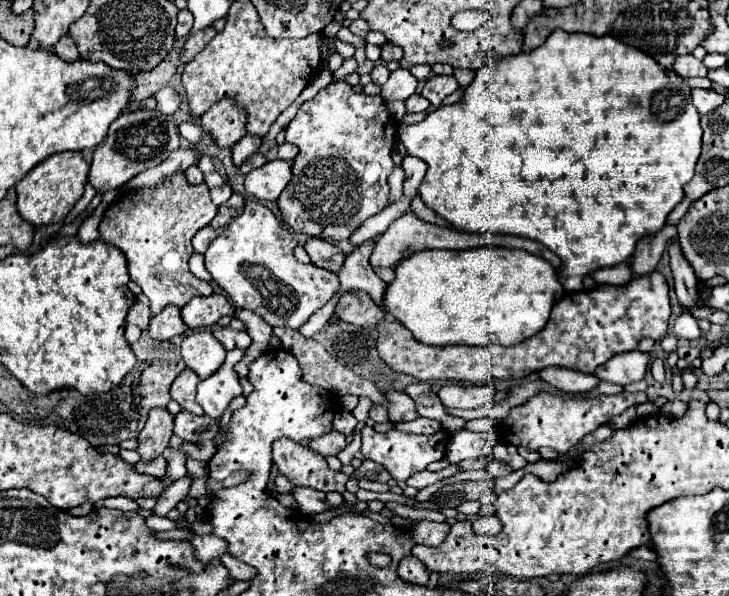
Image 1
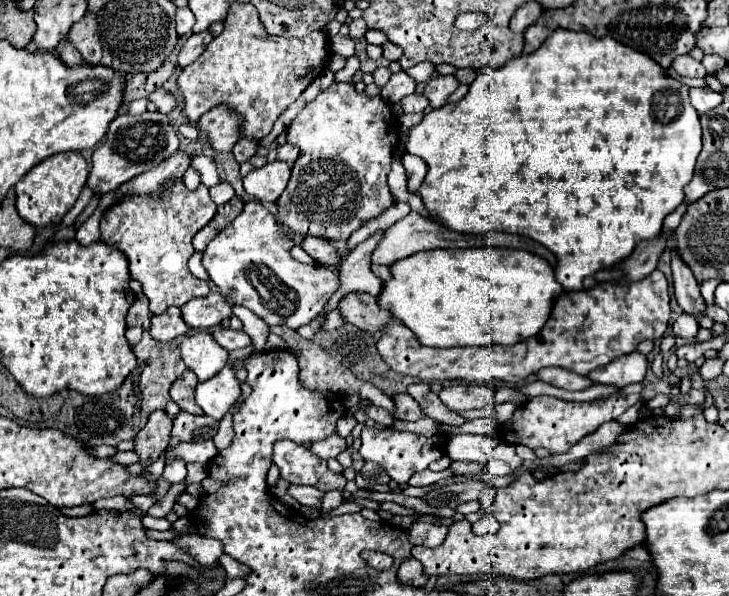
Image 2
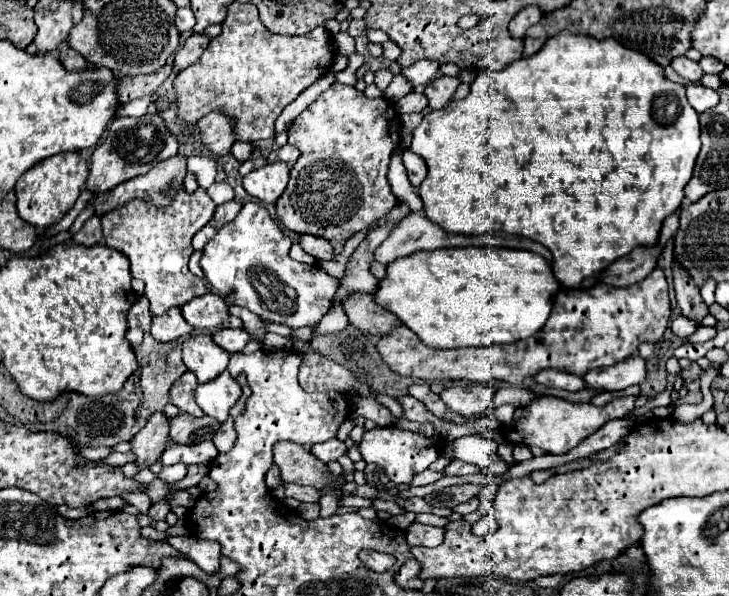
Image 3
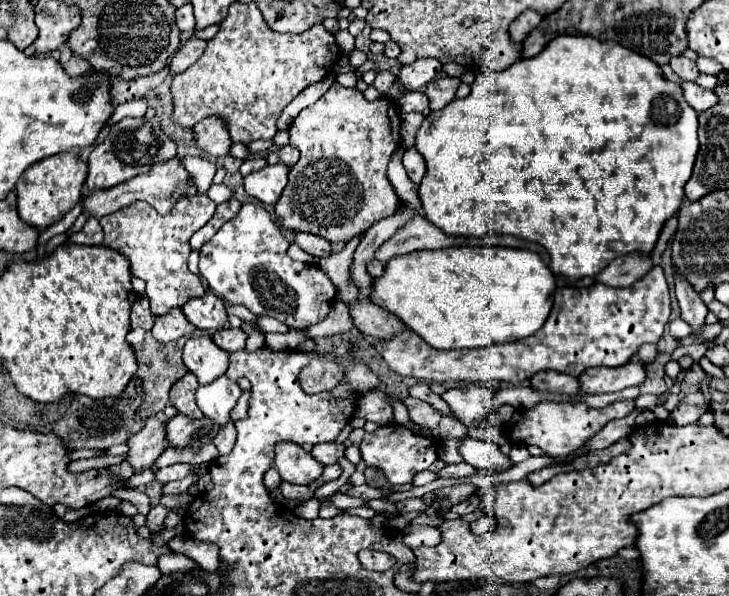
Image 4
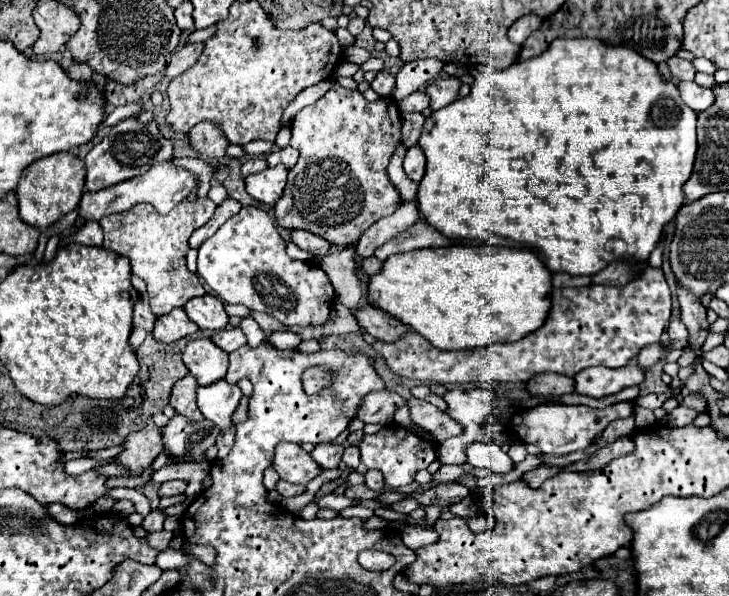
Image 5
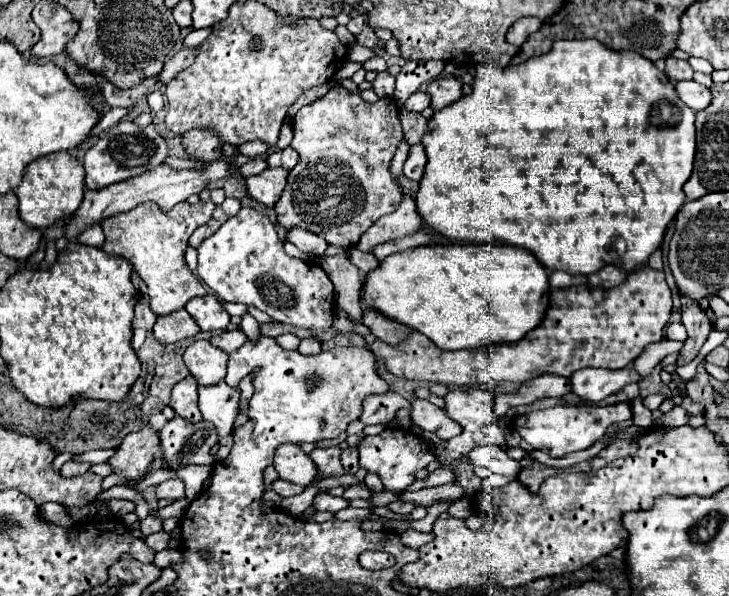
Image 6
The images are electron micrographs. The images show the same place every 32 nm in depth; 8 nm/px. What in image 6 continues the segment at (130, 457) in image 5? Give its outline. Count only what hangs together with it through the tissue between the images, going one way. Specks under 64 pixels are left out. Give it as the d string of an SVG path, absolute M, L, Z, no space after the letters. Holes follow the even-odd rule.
M144 426L140 432L132 432L122 440L108 464L116 474L128 480L138 480L144 476L156 452L160 452L160 434L150 426Z

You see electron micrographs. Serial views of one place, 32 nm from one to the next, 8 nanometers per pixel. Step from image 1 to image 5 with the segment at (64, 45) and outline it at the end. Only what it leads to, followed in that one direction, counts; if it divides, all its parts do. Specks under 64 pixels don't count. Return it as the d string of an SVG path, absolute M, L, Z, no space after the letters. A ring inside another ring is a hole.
M72 60L70 68L68 68L66 72L68 72L68 76L74 78L74 80L92 80L92 70L90 70L90 66L84 66L84 64L78 62L78 60Z

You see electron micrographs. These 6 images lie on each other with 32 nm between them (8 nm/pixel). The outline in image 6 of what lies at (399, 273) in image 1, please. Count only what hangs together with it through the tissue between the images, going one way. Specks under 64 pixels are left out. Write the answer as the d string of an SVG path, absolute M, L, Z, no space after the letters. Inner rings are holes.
M438 244L392 254L368 274L364 284L364 302L368 308L394 318L396 322L418 330L440 350L464 350L498 342L516 342L540 326L548 308L548 272L540 260L518 246L494 244Z

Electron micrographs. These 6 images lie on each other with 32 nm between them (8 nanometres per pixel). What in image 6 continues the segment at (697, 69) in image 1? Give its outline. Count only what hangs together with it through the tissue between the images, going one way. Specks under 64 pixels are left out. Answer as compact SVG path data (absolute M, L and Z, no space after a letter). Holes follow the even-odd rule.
M666 58L666 72L670 76L670 80L692 80L694 70L690 68L690 64L686 60L678 60L678 58Z

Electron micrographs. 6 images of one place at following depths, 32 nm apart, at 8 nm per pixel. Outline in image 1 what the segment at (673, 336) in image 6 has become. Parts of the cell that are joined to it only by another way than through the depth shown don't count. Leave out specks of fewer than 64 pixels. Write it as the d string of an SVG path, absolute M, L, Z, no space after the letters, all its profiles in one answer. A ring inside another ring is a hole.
M686 312L682 318L676 318L674 322L674 332L678 338L686 338L686 340L696 340L700 338L700 328L698 322Z

